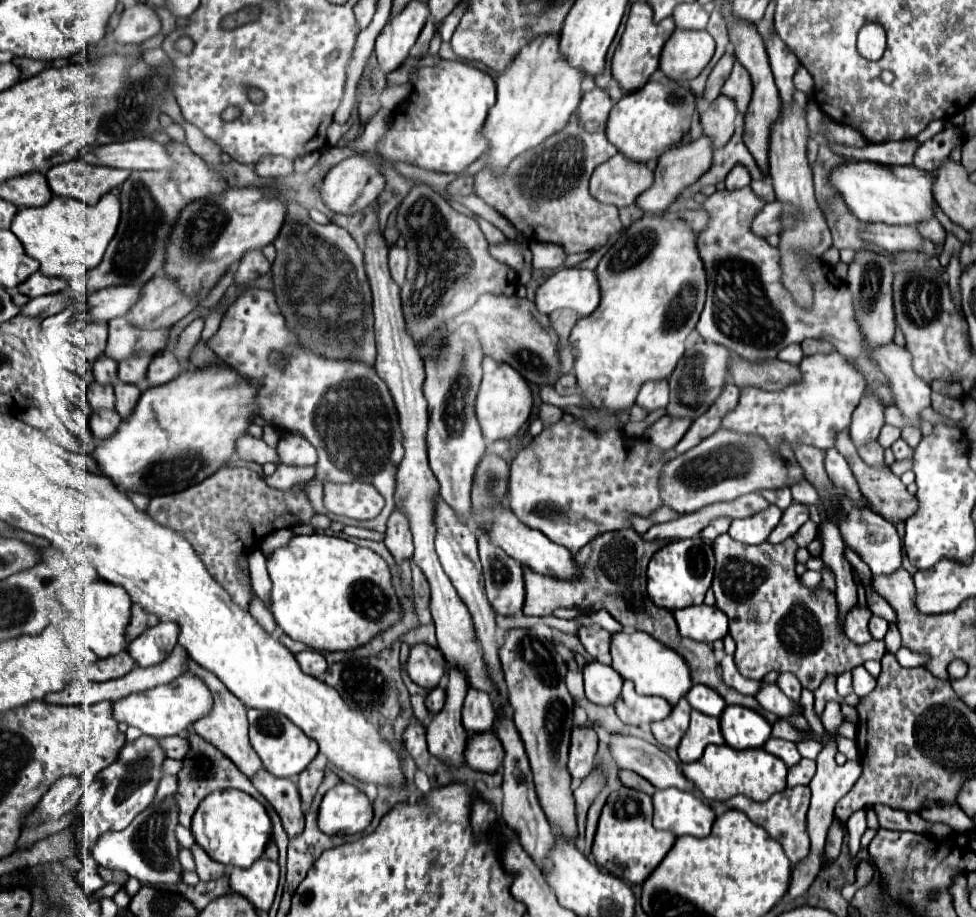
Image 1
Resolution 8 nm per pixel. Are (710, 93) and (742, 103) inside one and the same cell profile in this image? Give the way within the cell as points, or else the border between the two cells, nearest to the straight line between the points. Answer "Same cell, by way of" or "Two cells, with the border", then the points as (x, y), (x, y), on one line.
Two cells, with the border (721, 94), (722, 87), (724, 86), (724, 83), (728, 80), (728, 77), (732, 72), (735, 60)

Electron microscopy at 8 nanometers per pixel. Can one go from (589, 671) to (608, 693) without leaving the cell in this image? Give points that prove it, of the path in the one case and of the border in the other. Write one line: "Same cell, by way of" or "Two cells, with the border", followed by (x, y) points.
Same cell, by way of (602, 680)

